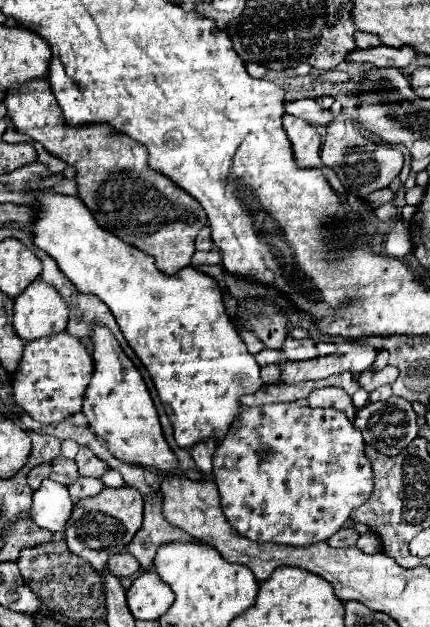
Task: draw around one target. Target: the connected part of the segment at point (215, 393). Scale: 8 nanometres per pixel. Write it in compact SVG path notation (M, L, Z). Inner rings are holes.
M41 193L39 197L39 221L33 229L35 245L51 255L63 275L81 291L97 295L115 315L121 333L127 343L141 359L145 369L149 371L159 399L165 407L165 413L173 425L175 441L181 447L191 447L205 439L223 439L227 435L229 423L241 413L239 397L255 393L263 387L259 365L255 357L247 351L241 335L237 333L233 321L229 319L221 289L217 283L195 269L181 269L175 275L159 273L151 255L141 253L133 245L127 245L95 225L91 213L87 213L85 205L77 197Z

